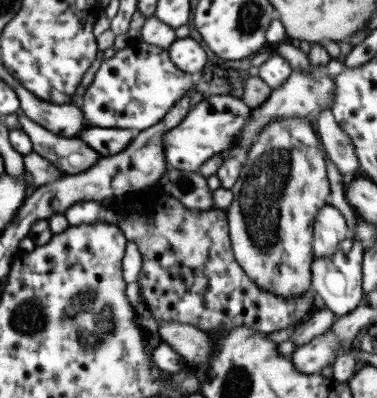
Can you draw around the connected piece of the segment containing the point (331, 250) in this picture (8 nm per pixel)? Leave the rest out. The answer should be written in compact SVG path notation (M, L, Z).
M324 205L316 211L312 226L311 247L314 257L334 254L339 250L339 242L349 237L344 217L332 205Z

